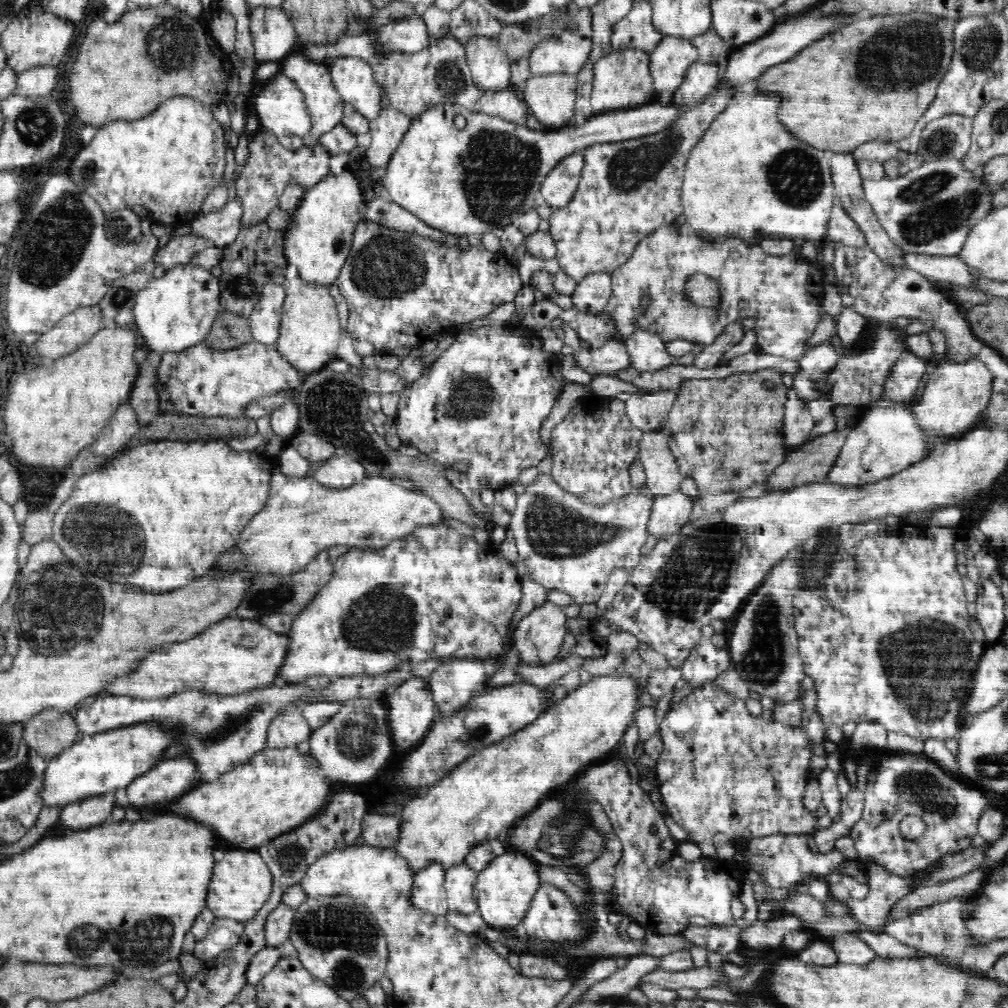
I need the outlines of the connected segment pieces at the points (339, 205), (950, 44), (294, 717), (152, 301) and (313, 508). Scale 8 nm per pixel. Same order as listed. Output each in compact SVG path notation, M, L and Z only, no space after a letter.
M348 168L341 174L328 173L315 186L304 191L303 200L291 216L284 230L284 254L290 264L295 264L300 276L329 285L336 282L339 272L351 253L351 245L360 221L358 206L365 198L360 182Z
M918 11L856 16L847 25L838 26L834 32L822 36L812 42L810 46L797 52L792 60L770 67L756 82L756 85L764 84L764 88L780 88L780 92L784 92L784 112L780 112L780 116L784 116L784 124L788 124L792 128L792 132L796 132L796 136L800 136L802 140L808 140L808 144L816 144L816 148L830 148L833 153L852 152L860 144L872 139L893 141L898 145L912 134L916 122L924 118L925 112L931 107L932 101L937 95L942 79L950 68L955 51L954 41L952 38L942 38L939 34L948 32L952 26L954 26L954 22L948 22L948 20L944 20L944 17Z
M294 705L272 720L268 730L268 747L284 748L306 742L310 737L311 729L302 715L301 706Z
M191 263L176 265L159 278L152 277L146 288L138 292L134 306L135 324L143 344L148 349L164 353L200 344L208 332L208 326L222 310L219 296L218 278Z
M276 471L271 485L271 499L269 500L267 506L264 507L263 510L251 520L251 523L247 526L246 531L243 532L243 538L239 540L240 548L243 548L243 552L248 552L252 557L254 557L255 568L258 568L258 571L262 572L264 575L278 574L286 576L286 574L299 571L300 569L304 568L304 566L308 564L309 561L312 560L313 556L318 554L320 550L323 548L329 548L333 545L349 545L354 549L378 549L388 546L388 543L392 542L392 540L401 540L401 538L408 536L408 534L418 527L446 527L446 529L452 529L446 526L447 516L445 516L445 512L442 510L442 507L435 500L432 500L432 497L429 497L427 494L424 494L423 492L420 492L412 487L404 485L403 483L398 483L395 480L388 480L382 477L366 476L362 482L359 482L352 487L337 489L324 486L319 480L316 480L315 477L289 477L281 471Z

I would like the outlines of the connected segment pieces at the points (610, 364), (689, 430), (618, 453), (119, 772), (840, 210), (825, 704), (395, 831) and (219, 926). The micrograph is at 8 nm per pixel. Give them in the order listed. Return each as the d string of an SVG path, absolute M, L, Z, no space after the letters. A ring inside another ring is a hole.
M608 340L604 346L595 351L573 350L572 359L580 368L588 372L602 372L602 370L614 370L629 366L628 353L623 342Z
M764 368L756 370L754 372L740 372L733 373L730 376L724 377L696 377L686 376L682 380L676 382L676 389L674 389L676 395L676 404L670 409L667 414L663 426L660 430L668 437L669 447L674 454L674 457L679 462L682 478L692 478L696 488L698 489L699 496L706 496L706 494L726 494L726 492L740 492L740 490L746 490L754 486L754 484L762 484L766 481L766 478L770 476L770 472L777 466L780 466L787 458L785 451L785 408L788 400L788 381L787 377L784 377L778 369ZM765 379L771 379L774 386L771 389L767 389L762 386L762 382Z
M596 393L580 397L562 422L551 431L551 453L553 465L551 477L566 492L576 495L584 504L607 506L608 503L619 502L625 496L631 495L632 480L630 479L630 466L640 459L640 441L645 430L636 426L628 416L627 404L615 396L598 396Z
M152 727L120 728L99 735L84 735L64 752L46 760L41 786L37 789L40 808L62 810L69 804L110 796L117 790L126 789L134 778L162 760L160 754L168 746L168 735Z
M839 204L834 207L829 229L830 234L827 238L836 243L844 243L844 245L855 248L863 248L868 244L868 237L862 231L859 222L854 221L854 218Z
M872 519L859 525L835 525L833 528L824 528L818 533L817 546L809 553L808 560L804 561L803 572L800 573L800 584L793 594L793 617L799 640L799 656L803 664L805 676L814 679L816 685L815 711L820 716L824 731L832 726L842 729L850 722L856 725L862 722L877 722L882 724L886 731L895 731L912 736L919 740L924 738L958 739L961 731L961 705L968 696L973 672L983 656L985 647L978 643L970 631L974 623L968 615L966 606L968 600L964 593L964 580L958 573L958 553L956 540L959 538L955 529L950 527L934 527L936 534L928 534L928 526L924 526L922 536L898 536L896 526L886 528L884 519Z
M369 813L362 824L364 844L373 847L395 847L401 839L401 820L389 815Z
M216 917L202 940L198 940L192 955L204 962L233 949L244 936L244 922L230 917Z

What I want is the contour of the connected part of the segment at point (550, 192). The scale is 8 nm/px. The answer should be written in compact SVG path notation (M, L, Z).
M583 149L563 158L548 174L541 185L541 194L553 209L566 205L576 191L582 168L584 167Z

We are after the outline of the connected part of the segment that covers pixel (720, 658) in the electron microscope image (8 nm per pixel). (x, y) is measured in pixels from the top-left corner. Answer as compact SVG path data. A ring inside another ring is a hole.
M700 638L684 661L684 679L703 685L714 681L733 663L728 645L718 646L711 638Z

